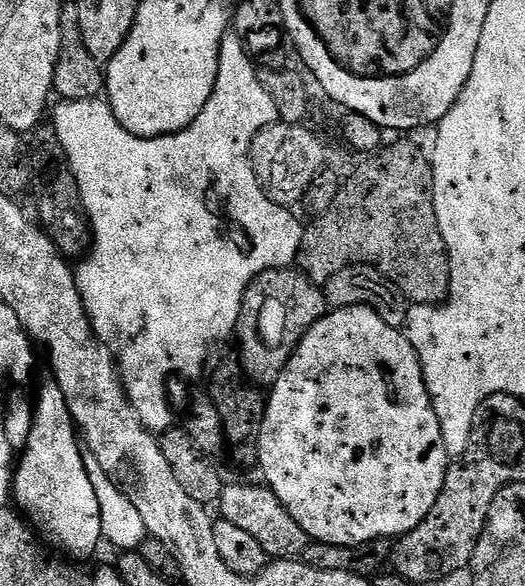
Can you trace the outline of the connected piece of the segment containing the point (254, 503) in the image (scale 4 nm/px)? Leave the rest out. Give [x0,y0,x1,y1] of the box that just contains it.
[217,483,309,560]

